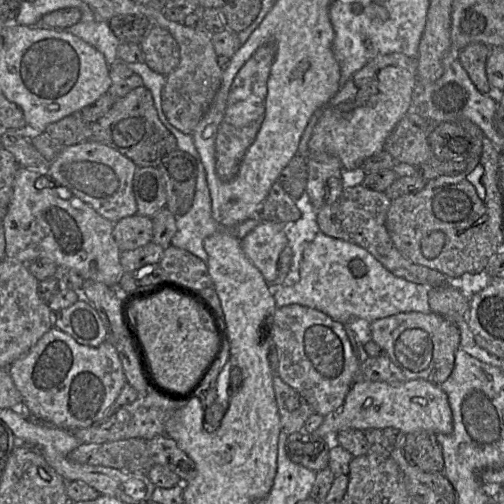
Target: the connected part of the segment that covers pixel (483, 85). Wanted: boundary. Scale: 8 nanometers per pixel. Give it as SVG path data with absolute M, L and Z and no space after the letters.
M471 43L458 52L458 60L481 94L492 96L492 87L486 75L486 61L490 47L482 43Z

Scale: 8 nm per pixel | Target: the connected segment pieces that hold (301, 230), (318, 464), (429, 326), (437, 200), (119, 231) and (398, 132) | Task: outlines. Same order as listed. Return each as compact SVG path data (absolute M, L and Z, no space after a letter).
M296 201L301 210L299 220L284 224L288 245L292 248L292 264L284 280L284 285L292 286L300 280L300 264L306 246L320 232L317 223L317 211L309 201Z
M304 431L287 436L286 452L290 460L314 472L328 468L328 441L316 434Z
M405 312L370 323L371 341L384 349L386 356L403 372L407 380L422 379L440 386L455 367L461 333L456 324L431 312Z
M463 119L453 123L457 123L472 138L473 145L466 158L465 171L455 176L442 175L429 180L422 190L392 200L386 216L389 235L402 255L412 263L440 271L449 278L457 278L465 273L481 273L502 250L499 231L500 191L497 185L499 148L472 121Z
M135 214L114 224L113 237L121 252L134 250L152 241L152 218Z
M408 112L395 125L385 140L383 150L388 152L396 163L406 163L412 166L419 166L432 157L431 149L427 139L427 121L421 116Z

